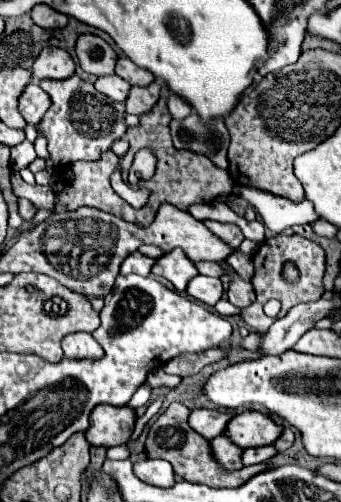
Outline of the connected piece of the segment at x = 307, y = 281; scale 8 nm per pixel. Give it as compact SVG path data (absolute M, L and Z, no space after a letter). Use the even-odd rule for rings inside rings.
M277 234L277 236L271 236L271 238L265 238L263 244L259 246L259 250L255 252L253 256L253 264L255 264L255 274L251 278L251 284L255 288L255 302L249 304L247 308L241 308L241 318L245 320L245 324L255 330L255 332L267 332L269 326L273 324L273 318L265 316L263 312L263 306L267 300L275 298L281 302L281 312L279 316L285 316L289 312L289 308L293 308L295 304L301 304L301 302L313 302L313 300L319 300L321 294L323 294L323 272L325 272L325 252L321 246L317 246L315 242L299 236L299 234ZM287 260L293 260L297 266L299 266L299 272L301 272L301 278L297 284L289 284L281 278L281 266L283 262Z

